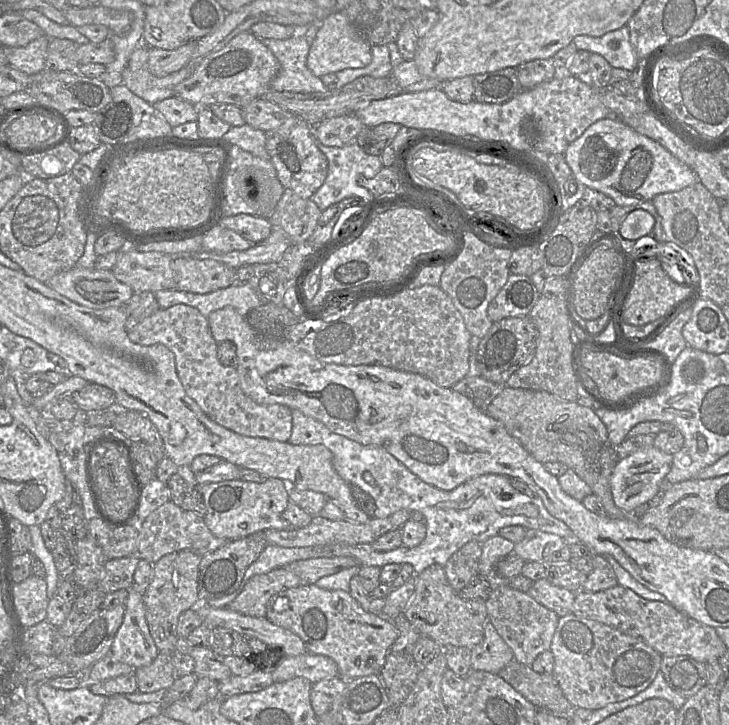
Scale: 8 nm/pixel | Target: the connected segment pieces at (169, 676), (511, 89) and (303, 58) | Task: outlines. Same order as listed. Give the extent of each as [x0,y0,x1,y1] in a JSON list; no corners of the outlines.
[[134,652,177,693],[473,67,523,104],[261,35,328,93]]

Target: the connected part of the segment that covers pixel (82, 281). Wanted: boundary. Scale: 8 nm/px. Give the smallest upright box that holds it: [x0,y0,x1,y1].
[46,266,134,309]

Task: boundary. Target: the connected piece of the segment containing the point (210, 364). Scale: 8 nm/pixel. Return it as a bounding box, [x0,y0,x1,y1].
[128,304,292,442]

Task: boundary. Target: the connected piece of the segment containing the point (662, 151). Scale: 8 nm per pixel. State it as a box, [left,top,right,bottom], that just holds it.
[564,113,698,206]

